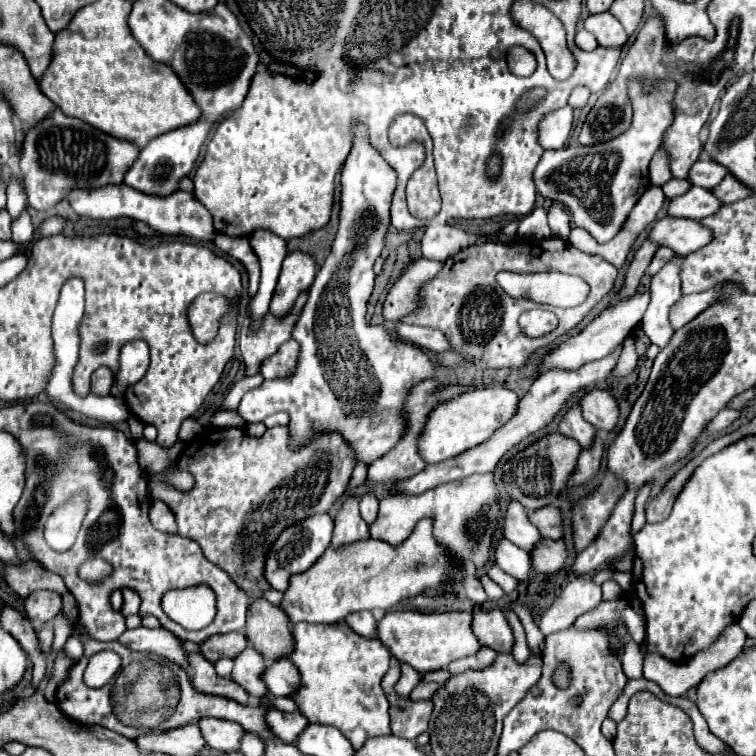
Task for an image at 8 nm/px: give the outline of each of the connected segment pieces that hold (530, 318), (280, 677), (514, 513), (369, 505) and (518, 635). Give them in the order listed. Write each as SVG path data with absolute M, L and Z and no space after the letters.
M530 310L520 316L520 326L528 336L542 336L556 328L556 316L546 310Z
M288 658L274 660L270 666L264 668L260 678L264 680L272 696L290 696L292 690L300 686L300 674Z
M512 500L508 504L506 518L504 518L504 536L510 542L514 542L516 546L524 548L526 552L530 552L532 546L536 544L536 540L540 538L538 528L528 520L526 510L516 500Z
M366 492L360 500L360 514L370 524L376 520L376 512L378 512L378 498L372 492Z
M502 608L504 614L506 614L506 620L514 632L514 648L512 648L512 654L516 658L516 662L526 662L528 656L530 656L530 648L528 648L528 642L526 642L526 632L524 632L524 626L522 622L518 620L518 616L508 610L508 608Z

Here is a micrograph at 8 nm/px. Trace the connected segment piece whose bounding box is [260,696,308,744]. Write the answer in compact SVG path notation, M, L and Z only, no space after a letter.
M262 696L262 698L260 698L260 704L264 704L264 706L268 708L268 712L266 712L266 724L268 724L268 728L272 730L272 734L274 734L278 740L286 742L286 744L294 744L296 738L298 738L298 734L300 734L300 732L306 728L306 724L308 724L306 716L300 714L300 712L286 714L286 712L282 712L282 710L272 708L268 696Z

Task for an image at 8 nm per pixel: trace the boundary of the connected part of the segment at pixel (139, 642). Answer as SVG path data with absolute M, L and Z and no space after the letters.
M134 628L134 630L126 630L120 640L120 644L128 646L134 652L142 652L142 654L154 654L160 656L164 660L170 660L182 668L188 668L188 660L186 660L186 652L180 648L178 640L174 638L174 634L166 628L158 628L158 630L148 630L148 628Z

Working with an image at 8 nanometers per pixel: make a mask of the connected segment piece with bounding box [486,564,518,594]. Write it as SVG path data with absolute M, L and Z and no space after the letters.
M492 564L488 570L488 576L506 592L506 594L510 594L516 586L518 586L518 580L516 578L512 578L512 576L508 576L504 570L500 570L496 564Z

